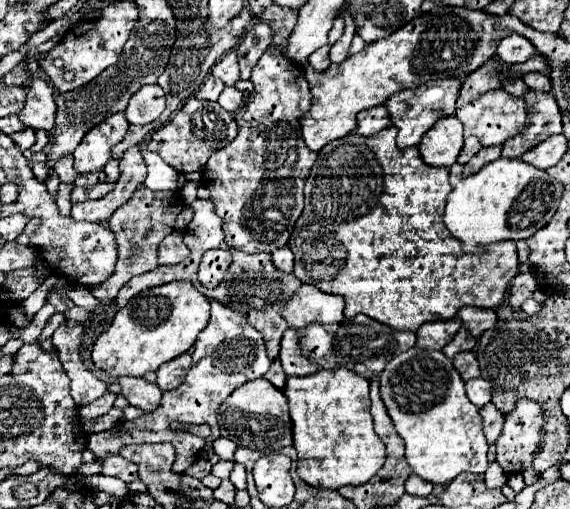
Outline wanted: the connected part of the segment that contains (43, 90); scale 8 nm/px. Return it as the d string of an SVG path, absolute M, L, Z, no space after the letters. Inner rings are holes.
M30 61L30 73L32 81L28 85L28 97L24 109L18 113L18 119L32 129L54 129L54 115L56 115L56 103L54 103L54 87L40 77L40 67Z

